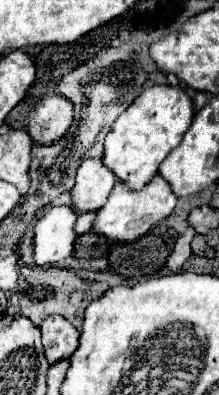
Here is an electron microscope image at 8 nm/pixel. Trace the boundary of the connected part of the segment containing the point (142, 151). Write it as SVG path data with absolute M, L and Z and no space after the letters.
M154 85L142 91L134 103L116 119L104 141L104 165L130 191L140 191L158 173L158 165L182 141L194 117L192 101L182 87Z

